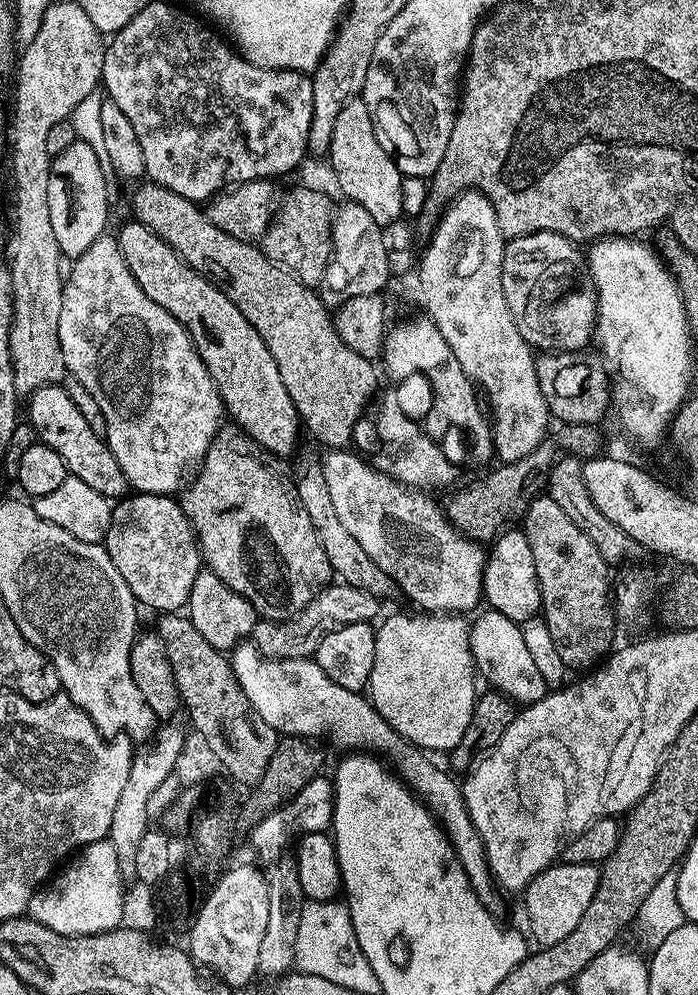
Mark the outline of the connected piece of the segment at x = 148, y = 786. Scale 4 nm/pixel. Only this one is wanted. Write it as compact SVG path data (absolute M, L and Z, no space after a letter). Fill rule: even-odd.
M164 722L157 727L150 742L143 745L144 748L135 753L130 766L130 774L126 778L126 786L122 789L122 795L118 798L118 806L114 806L114 814L110 818L110 830L107 840L114 846L114 854L118 854L118 866L120 874L125 878L135 877L134 858L138 855L138 842L142 842L142 834L146 834L150 827L150 819L146 805L149 795L167 776L173 775L175 762L185 736L185 729L180 729L176 724Z

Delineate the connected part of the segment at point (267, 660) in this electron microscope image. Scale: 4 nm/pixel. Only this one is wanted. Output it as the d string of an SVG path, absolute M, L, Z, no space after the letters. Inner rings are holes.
M240 642L231 649L230 663L238 686L242 686L246 698L250 698L250 706L254 706L254 710L262 718L266 718L266 722L270 722L270 726L278 734L326 738L336 748L363 750L365 753L387 758L400 779L428 805L433 816L439 820L466 878L476 891L476 897L489 912L499 913L501 893L493 881L480 835L466 810L461 785L457 781L455 784L432 761L435 759L431 755L403 740L388 725L386 718L378 714L367 695L338 686L338 682L328 677L326 670L322 670L315 659L285 656L273 658L267 654L262 655L261 649L251 642Z

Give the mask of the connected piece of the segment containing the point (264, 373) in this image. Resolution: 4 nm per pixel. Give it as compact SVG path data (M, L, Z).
M131 223L121 226L118 239L122 258L126 258L126 266L130 274L134 274L138 286L142 286L146 298L150 298L150 302L158 302L162 310L166 310L178 323L188 329L188 334L196 345L196 352L202 358L210 378L216 384L220 401L224 403L225 413L237 420L233 421L240 431L265 453L273 452L276 456L286 455L296 444L296 424L298 428L296 407L286 386L282 386L282 374L278 374L278 362L274 362L270 350L266 350L266 342L262 342L258 330L254 330L254 326L246 322L242 310L238 310L238 306L234 306L234 302L230 302L226 294L222 294L219 288L206 279L201 272L194 271L167 242L158 238L158 234L154 234L145 224Z

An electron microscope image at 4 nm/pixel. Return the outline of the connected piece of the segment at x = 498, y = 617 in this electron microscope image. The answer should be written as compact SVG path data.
M484 610L484 613L470 624L468 634L472 657L476 663L476 671L481 677L489 680L491 687L497 692L503 692L509 700L520 706L527 706L538 702L546 694L546 687L542 676L532 666L530 653L526 650L520 624L506 618L501 612Z

